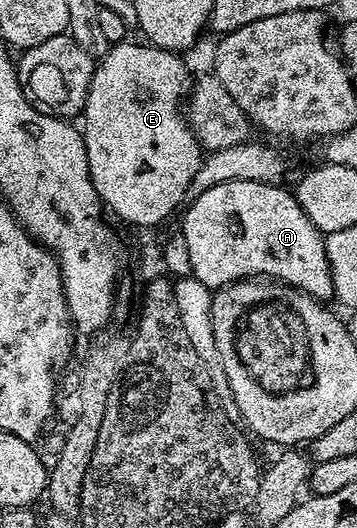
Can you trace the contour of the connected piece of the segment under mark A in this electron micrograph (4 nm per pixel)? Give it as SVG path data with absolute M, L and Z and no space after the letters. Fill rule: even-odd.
M231 179L214 185L214 189L206 189L206 193L195 196L191 202L187 204L189 207L184 215L182 234L190 248L191 276L202 285L219 289L242 279L263 277L268 281L284 283L287 287L296 287L321 301L333 298L332 269L324 248L325 236L310 221L289 188L287 191L284 185Z

